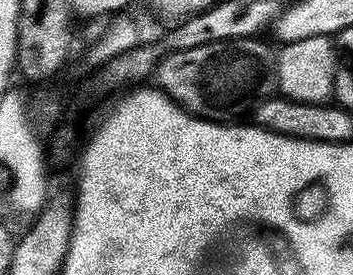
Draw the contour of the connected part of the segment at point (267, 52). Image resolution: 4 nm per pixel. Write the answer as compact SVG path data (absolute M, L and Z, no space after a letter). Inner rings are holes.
M265 39L222 40L208 42L206 45L194 46L191 49L167 51L158 61L156 84L171 100L175 100L181 108L185 108L192 116L202 120L216 120L220 124L228 124L239 119L238 111L249 113L257 108L261 100L275 95L278 87L276 78L276 52L265 44Z

